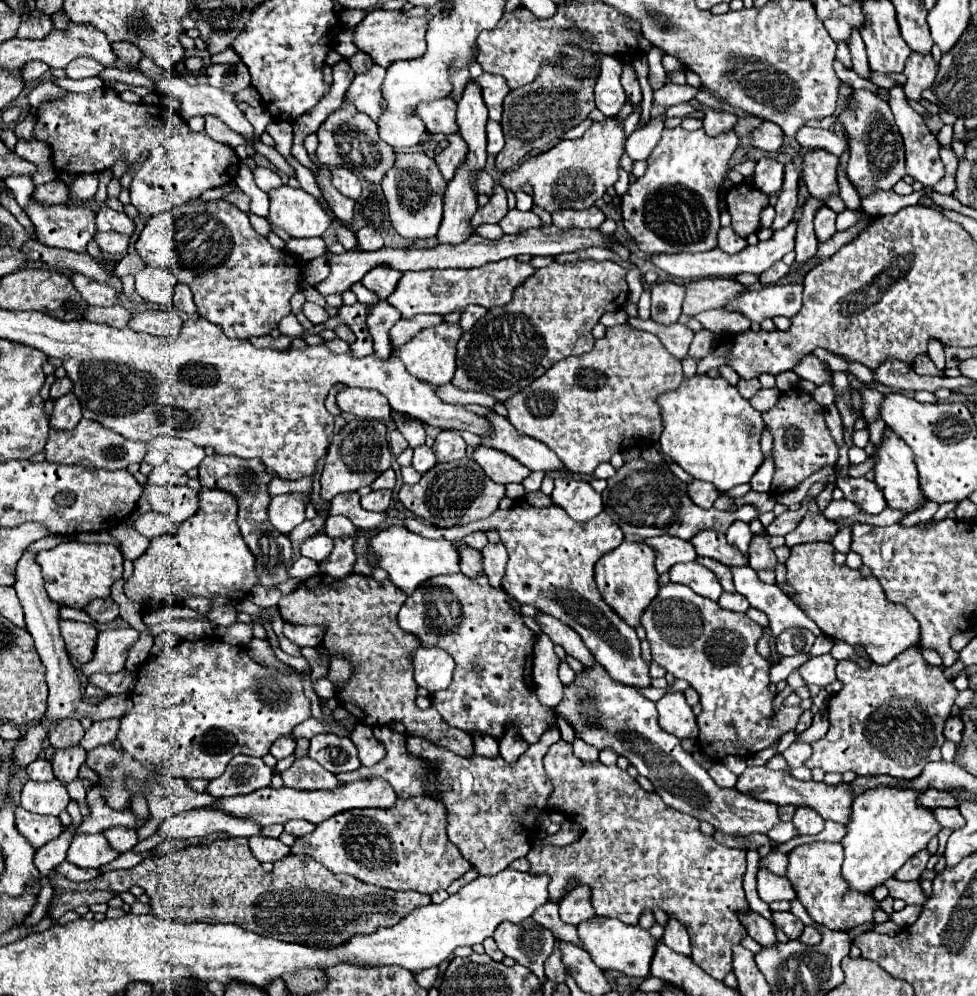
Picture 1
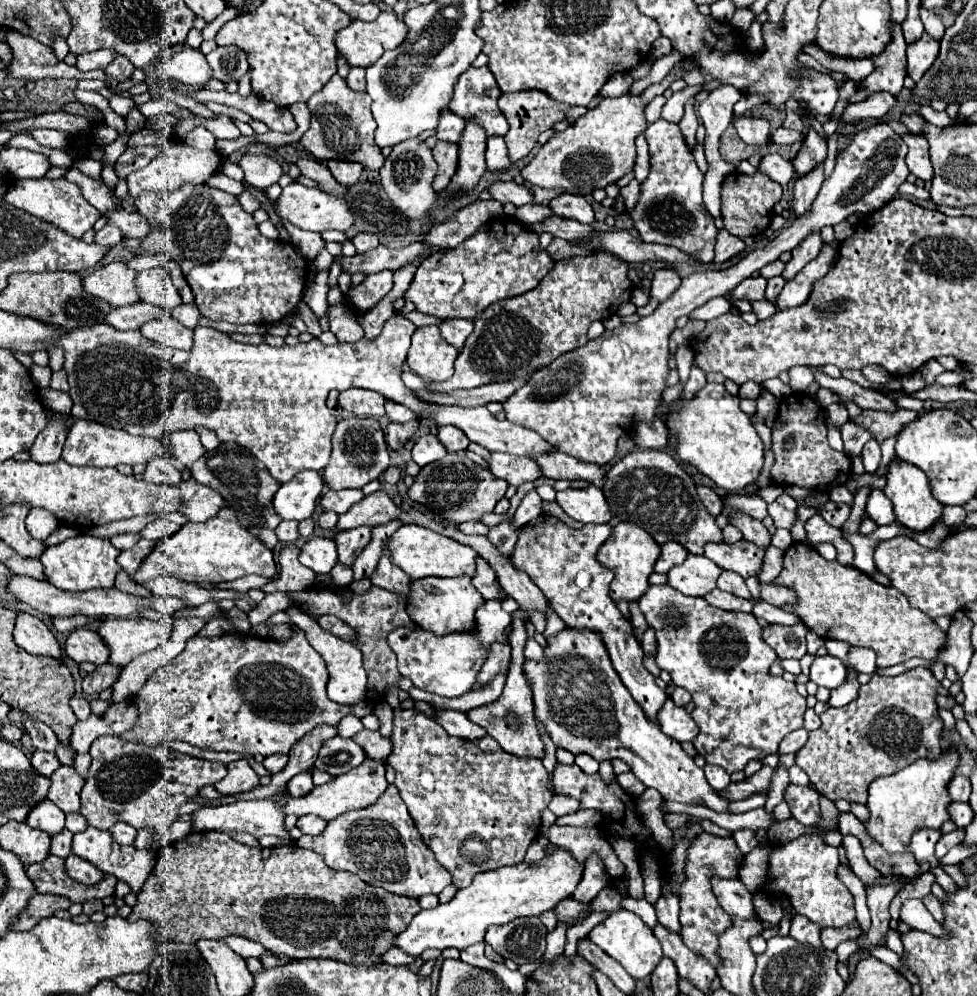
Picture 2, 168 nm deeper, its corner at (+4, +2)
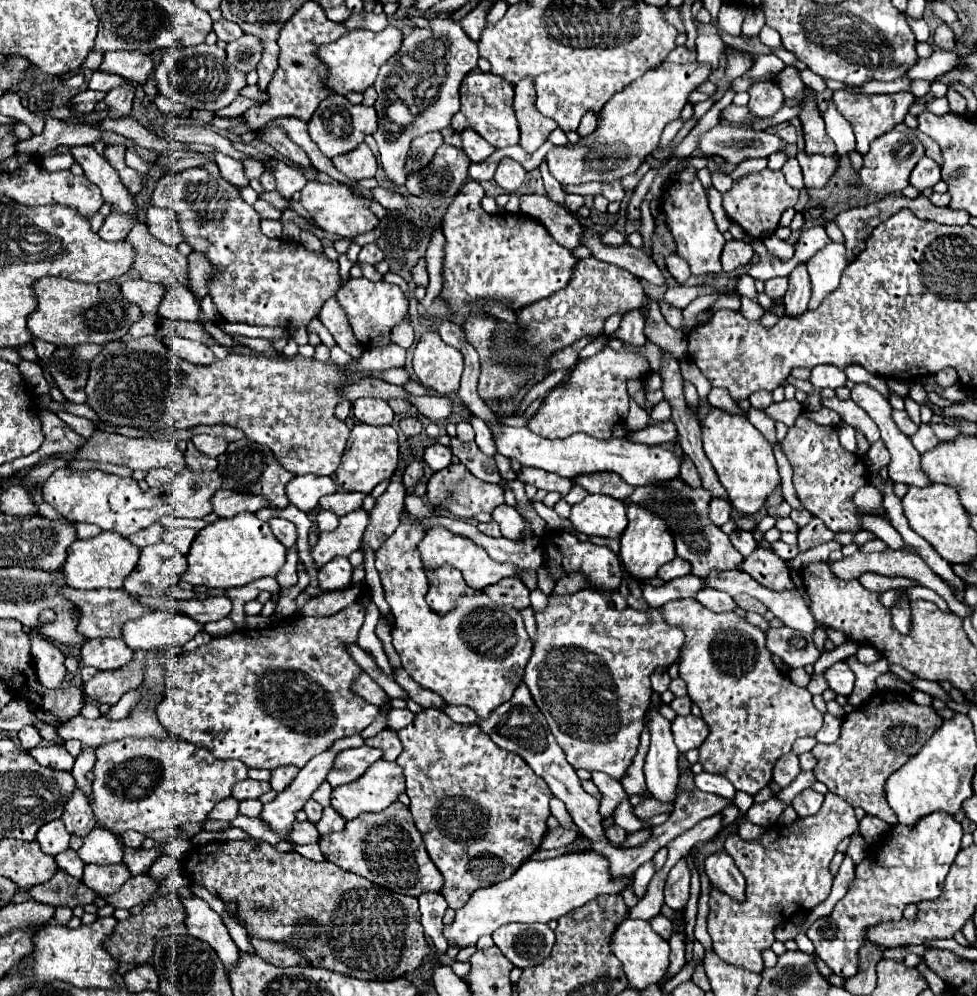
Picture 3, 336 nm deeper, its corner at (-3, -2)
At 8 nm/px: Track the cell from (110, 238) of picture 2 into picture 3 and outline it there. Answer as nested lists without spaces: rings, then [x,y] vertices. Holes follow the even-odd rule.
[[[111,212],[105,218],[105,222],[103,222],[101,230],[99,230],[99,236],[103,240],[123,240],[129,234],[129,230],[133,228],[135,222],[137,222],[137,212],[133,212],[133,214]]]

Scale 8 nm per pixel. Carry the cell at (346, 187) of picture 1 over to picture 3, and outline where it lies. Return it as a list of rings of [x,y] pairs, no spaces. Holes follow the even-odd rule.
[[[365,142],[359,150],[351,150],[349,154],[333,158],[333,164],[339,172],[343,172],[351,180],[371,178],[377,172],[377,160]]]

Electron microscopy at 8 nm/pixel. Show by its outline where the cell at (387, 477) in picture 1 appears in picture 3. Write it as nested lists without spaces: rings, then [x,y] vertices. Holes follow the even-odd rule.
[[[413,460],[413,462],[407,466],[405,474],[403,474],[403,484],[405,484],[407,488],[411,488],[411,486],[415,486],[423,476],[425,476],[425,464],[423,464],[421,460]]]

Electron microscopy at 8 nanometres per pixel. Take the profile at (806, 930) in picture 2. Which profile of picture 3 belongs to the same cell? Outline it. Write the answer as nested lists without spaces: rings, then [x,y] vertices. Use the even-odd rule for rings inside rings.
[[[943,810],[927,814],[917,822],[917,826],[893,826],[887,838],[879,844],[871,844],[867,856],[855,866],[855,878],[847,888],[847,894],[835,904],[833,910],[837,910],[837,924],[833,924],[831,918],[819,918],[807,928],[809,940],[815,944],[815,954],[841,978],[849,978],[857,974],[859,970],[859,950],[867,942],[867,930],[879,922],[887,920],[901,920],[903,910],[907,904],[919,904],[923,900],[935,900],[939,898],[943,890],[943,882],[947,878],[947,872],[961,850],[961,824],[953,818],[953,814],[945,814]]]

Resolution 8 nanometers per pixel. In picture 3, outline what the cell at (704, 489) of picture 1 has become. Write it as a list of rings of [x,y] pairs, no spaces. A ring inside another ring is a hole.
[[[713,498],[709,504],[709,518],[717,526],[725,524],[731,518],[731,512],[733,512],[733,508],[725,498]]]

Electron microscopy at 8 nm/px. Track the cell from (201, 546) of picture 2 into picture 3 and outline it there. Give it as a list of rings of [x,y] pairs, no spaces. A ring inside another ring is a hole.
[[[241,512],[229,520],[217,520],[203,528],[191,550],[187,554],[189,570],[185,572],[183,580],[193,586],[207,586],[207,588],[235,588],[245,586],[253,580],[263,576],[277,576],[281,566],[285,564],[287,548],[273,536],[267,522],[261,522],[251,512]]]

